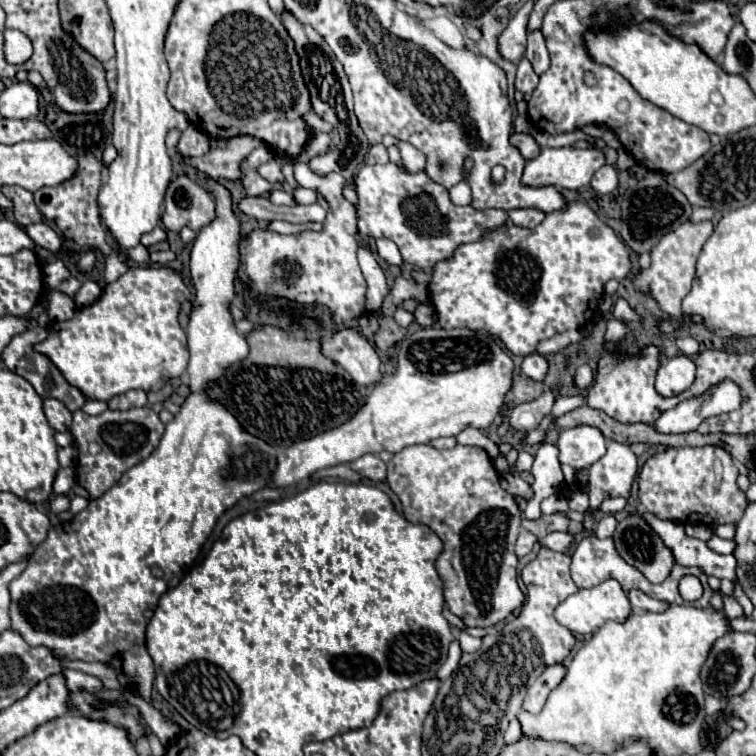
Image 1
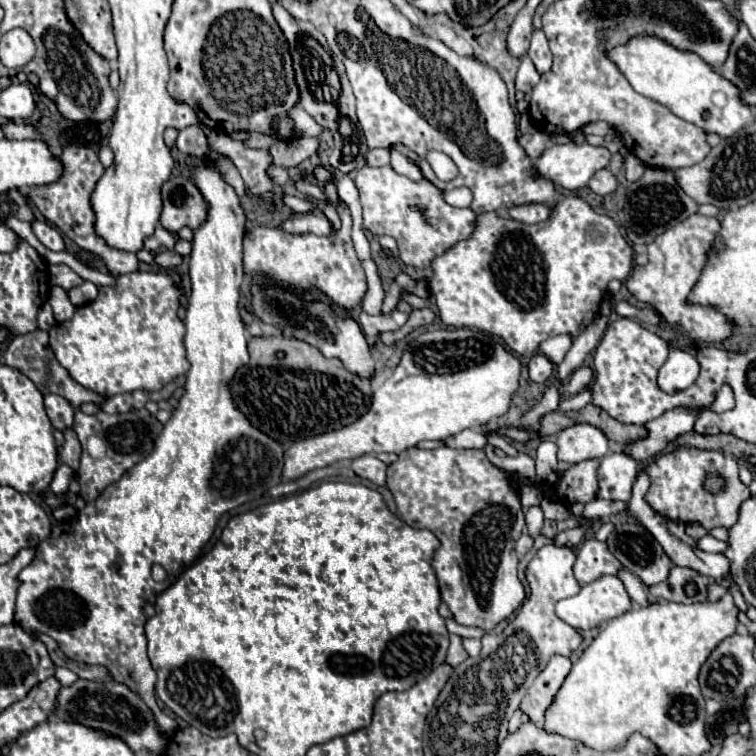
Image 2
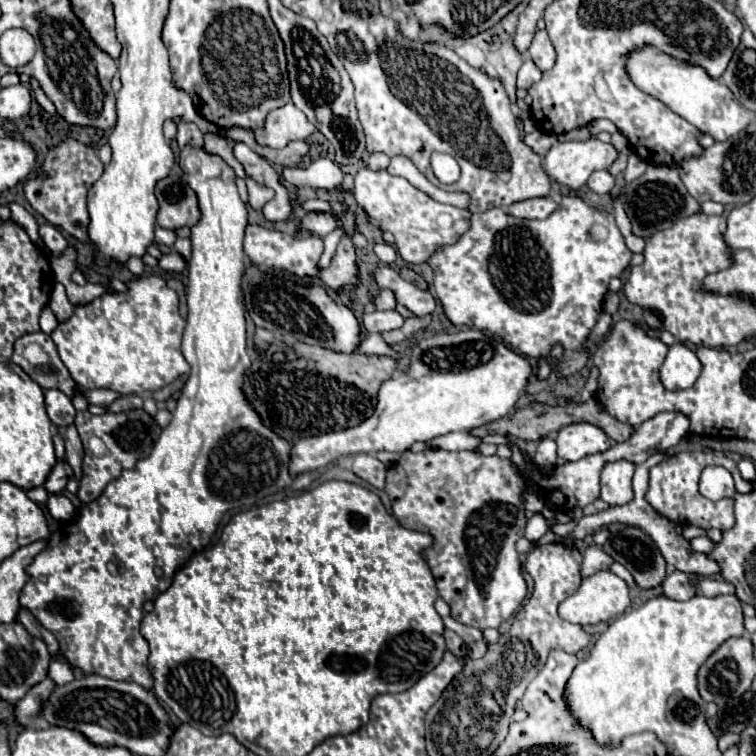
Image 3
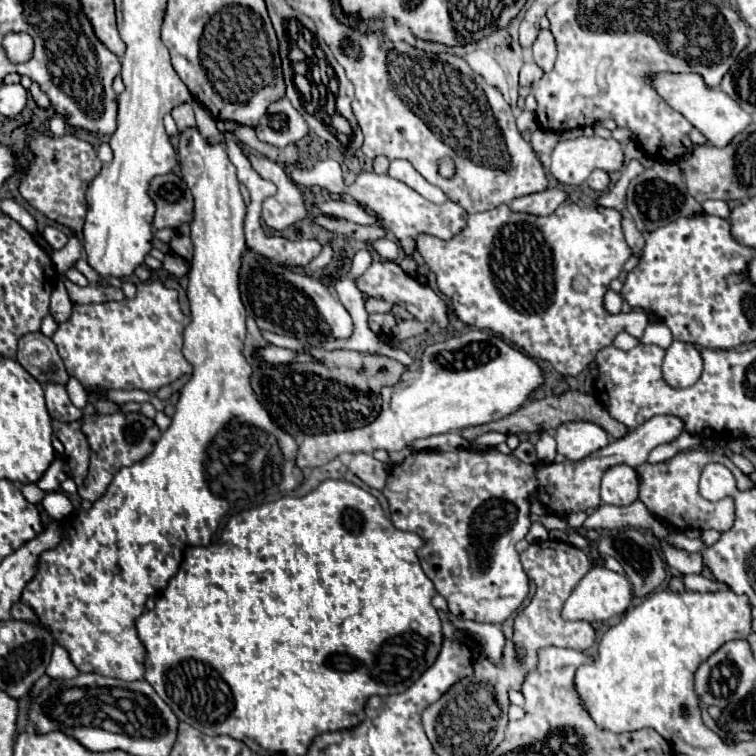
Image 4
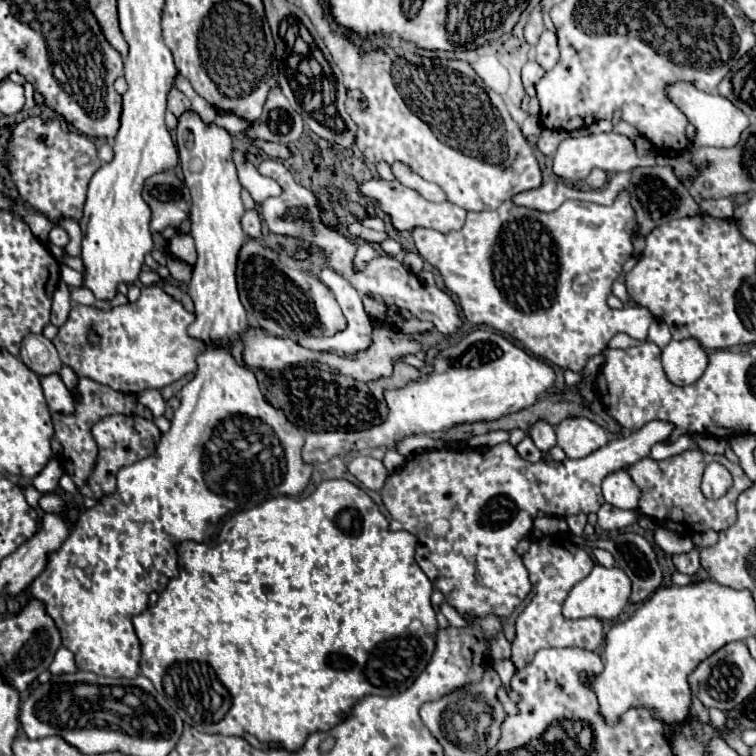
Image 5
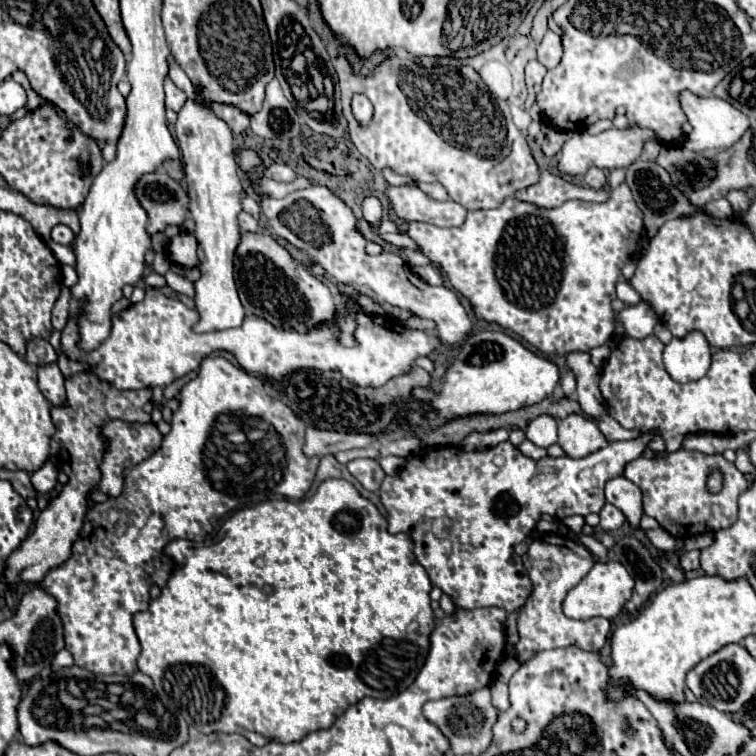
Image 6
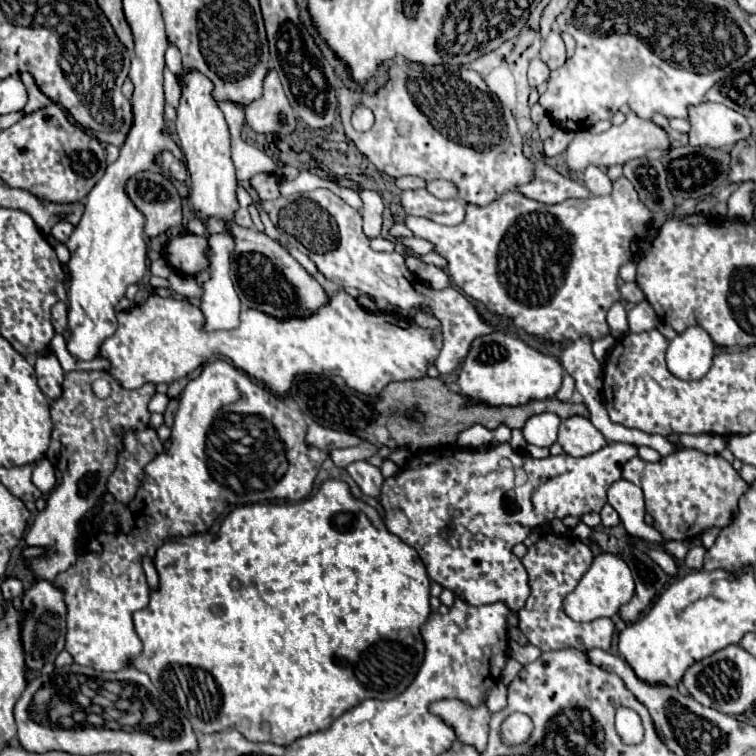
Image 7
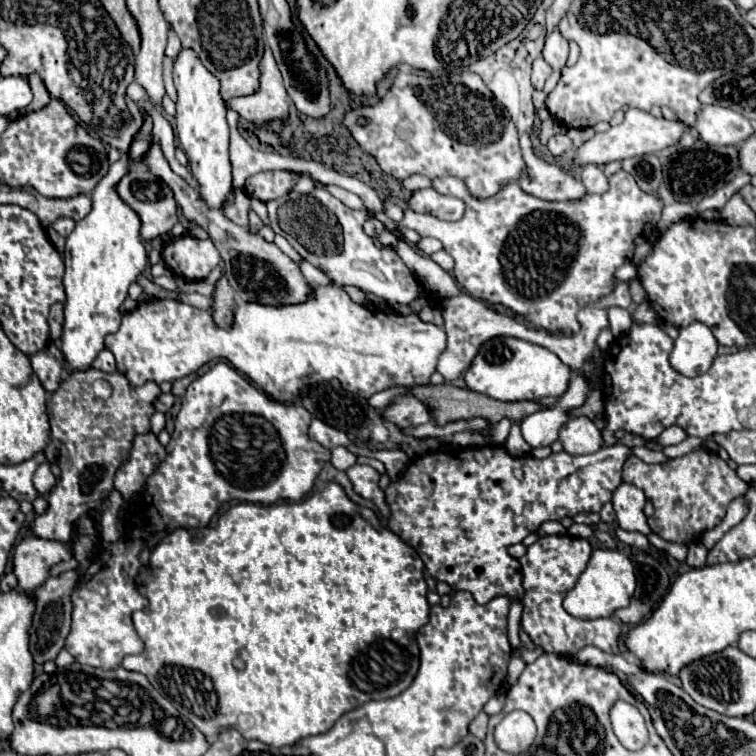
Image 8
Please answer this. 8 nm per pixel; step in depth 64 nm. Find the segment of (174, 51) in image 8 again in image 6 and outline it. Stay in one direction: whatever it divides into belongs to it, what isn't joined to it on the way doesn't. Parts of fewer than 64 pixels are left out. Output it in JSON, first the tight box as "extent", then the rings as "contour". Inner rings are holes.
{"extent":[170,56,198,100],"contour":[[[170,56],[170,80],[180,88],[180,90],[184,90],[186,92],[186,96],[190,98],[190,100],[198,100],[198,96],[196,96],[196,92],[194,92],[194,86],[192,86],[192,82],[190,82],[190,78],[184,74],[184,70],[176,64],[176,60]]]}

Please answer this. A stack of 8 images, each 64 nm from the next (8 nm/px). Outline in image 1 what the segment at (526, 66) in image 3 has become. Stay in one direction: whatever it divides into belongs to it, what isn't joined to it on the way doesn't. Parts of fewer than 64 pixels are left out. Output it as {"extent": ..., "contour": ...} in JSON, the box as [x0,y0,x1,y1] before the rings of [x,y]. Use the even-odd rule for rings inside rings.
{"extent":[516,58,538,94],"contour":[[[522,58],[518,64],[518,72],[516,72],[516,90],[520,90],[522,94],[530,94],[538,84],[538,74],[532,70],[532,64]]]}

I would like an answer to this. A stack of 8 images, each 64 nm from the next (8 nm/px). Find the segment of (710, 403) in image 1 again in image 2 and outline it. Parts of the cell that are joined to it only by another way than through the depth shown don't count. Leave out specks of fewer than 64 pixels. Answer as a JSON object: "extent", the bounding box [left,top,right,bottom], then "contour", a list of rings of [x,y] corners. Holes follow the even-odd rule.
{"extent":[626,384,734,460],"contour":[[[724,384],[724,388],[720,388],[720,392],[716,392],[714,402],[708,406],[708,410],[712,412],[726,412],[734,408],[734,396],[732,396],[732,388],[728,388],[728,384]],[[680,406],[680,408],[664,412],[662,416],[646,424],[648,436],[644,440],[628,444],[626,452],[636,460],[652,458],[654,454],[662,452],[668,442],[674,442],[676,436],[692,432],[698,412],[700,408],[688,408],[688,406]]]}

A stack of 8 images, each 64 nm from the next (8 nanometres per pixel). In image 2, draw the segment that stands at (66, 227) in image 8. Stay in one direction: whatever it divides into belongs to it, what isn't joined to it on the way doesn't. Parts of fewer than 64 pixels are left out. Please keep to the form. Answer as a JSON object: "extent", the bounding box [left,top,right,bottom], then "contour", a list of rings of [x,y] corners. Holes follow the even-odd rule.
{"extent":[32,220,64,252],"contour":[[[36,220],[36,222],[32,222],[32,232],[46,248],[50,248],[54,252],[62,252],[64,250],[64,240],[62,240],[60,232],[54,226]]]}

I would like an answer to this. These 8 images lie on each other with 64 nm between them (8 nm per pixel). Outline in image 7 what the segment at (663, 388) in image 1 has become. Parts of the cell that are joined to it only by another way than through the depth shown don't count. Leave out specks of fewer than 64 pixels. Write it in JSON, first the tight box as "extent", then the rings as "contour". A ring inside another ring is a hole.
{"extent":[666,326,714,380],"contour":[[[692,326],[686,332],[678,334],[666,350],[668,370],[680,380],[702,378],[710,370],[712,358],[714,344],[708,332],[700,326]]]}

